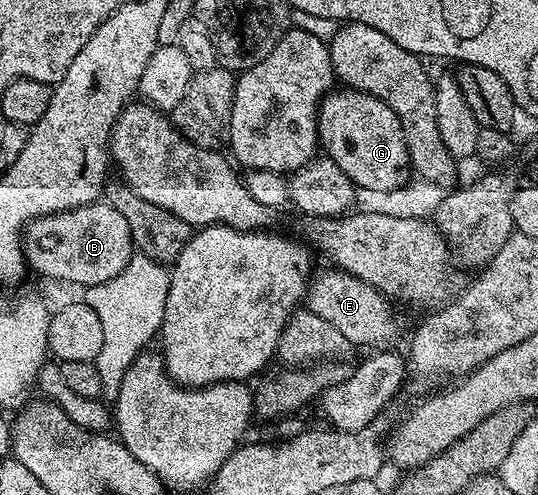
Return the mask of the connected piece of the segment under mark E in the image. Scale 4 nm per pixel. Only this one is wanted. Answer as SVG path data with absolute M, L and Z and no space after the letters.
M326 267L323 273L313 274L312 280L309 282L308 288L304 293L305 308L311 309L316 315L320 315L320 319L324 319L327 323L332 323L332 327L336 327L336 331L340 331L340 335L344 335L344 339L350 341L351 346L358 345L378 345L374 347L386 347L390 340L394 337L394 321L390 318L390 305L386 294L374 289L368 283L364 283L364 279L356 279L356 275L345 273L343 269L337 267Z

